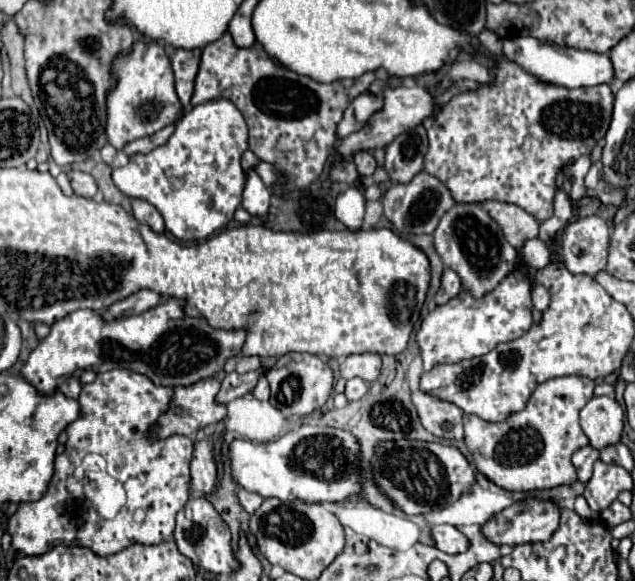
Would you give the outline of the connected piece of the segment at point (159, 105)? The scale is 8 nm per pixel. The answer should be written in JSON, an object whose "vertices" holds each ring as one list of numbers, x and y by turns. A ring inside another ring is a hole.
{"vertices":[[139,41,129,55,119,55,113,63,117,85,107,95,107,139,119,151,129,141,153,135,169,123,175,123,185,109,181,107,169,57,155,41]]}

